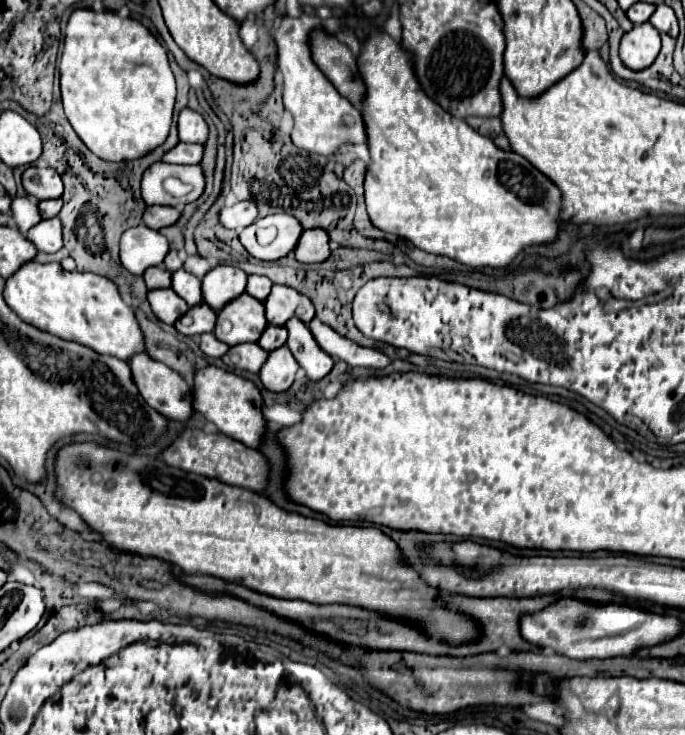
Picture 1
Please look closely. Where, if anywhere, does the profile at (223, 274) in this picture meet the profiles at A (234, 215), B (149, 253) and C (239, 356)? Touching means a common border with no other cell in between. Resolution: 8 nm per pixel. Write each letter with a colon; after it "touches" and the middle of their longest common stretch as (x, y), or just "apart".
A: apart
B: apart
C: apart

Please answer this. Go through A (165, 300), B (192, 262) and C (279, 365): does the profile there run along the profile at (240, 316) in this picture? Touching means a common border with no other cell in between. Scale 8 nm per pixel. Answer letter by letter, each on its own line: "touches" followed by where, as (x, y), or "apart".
A: apart
B: apart
C: apart

